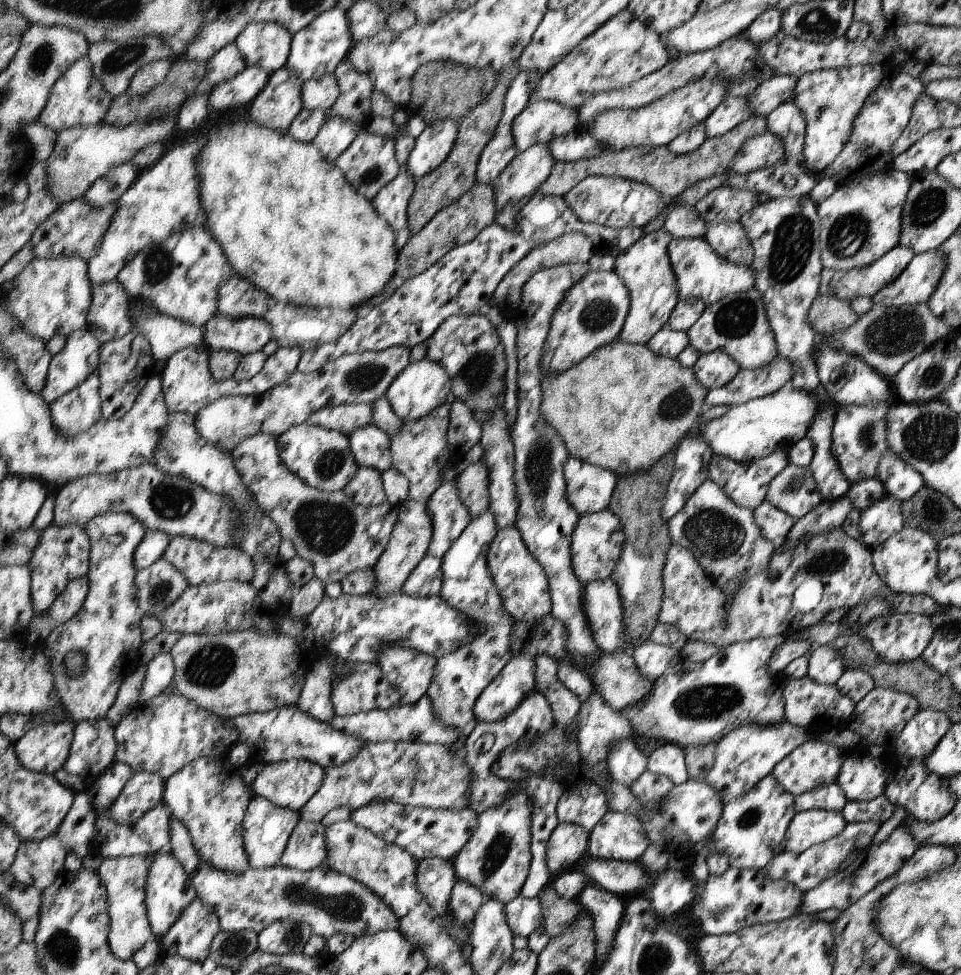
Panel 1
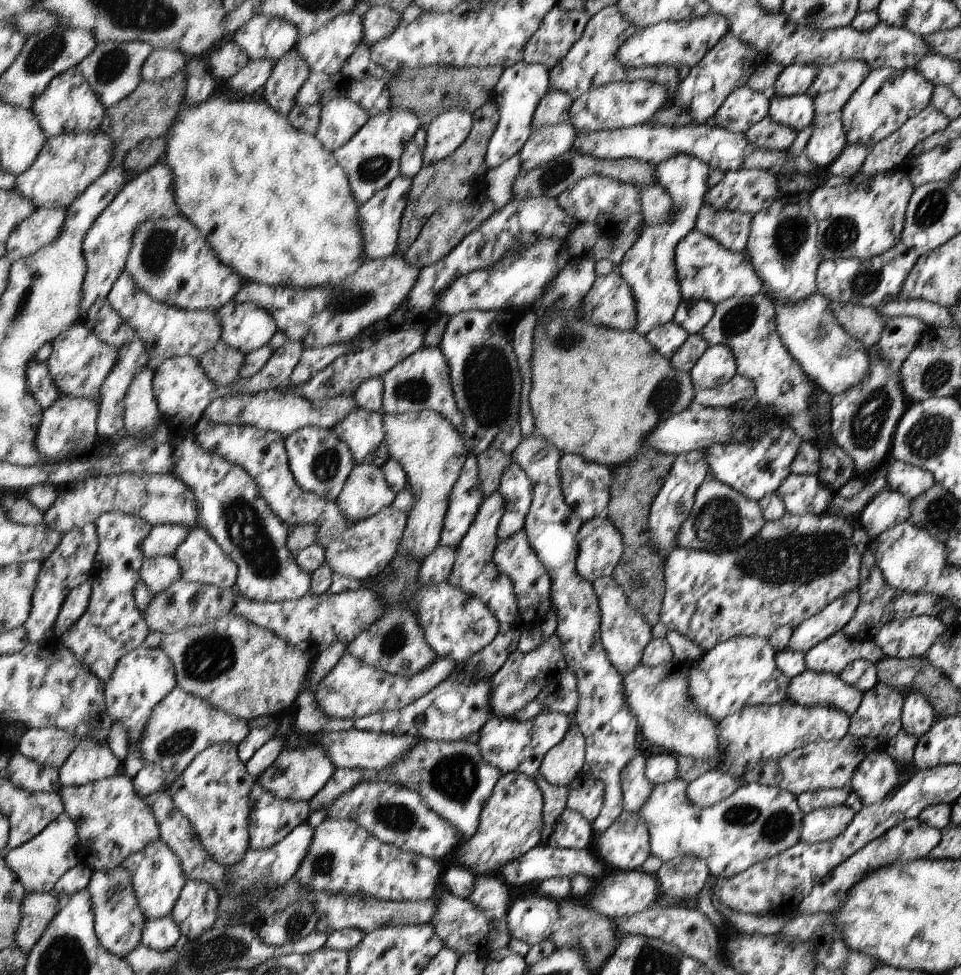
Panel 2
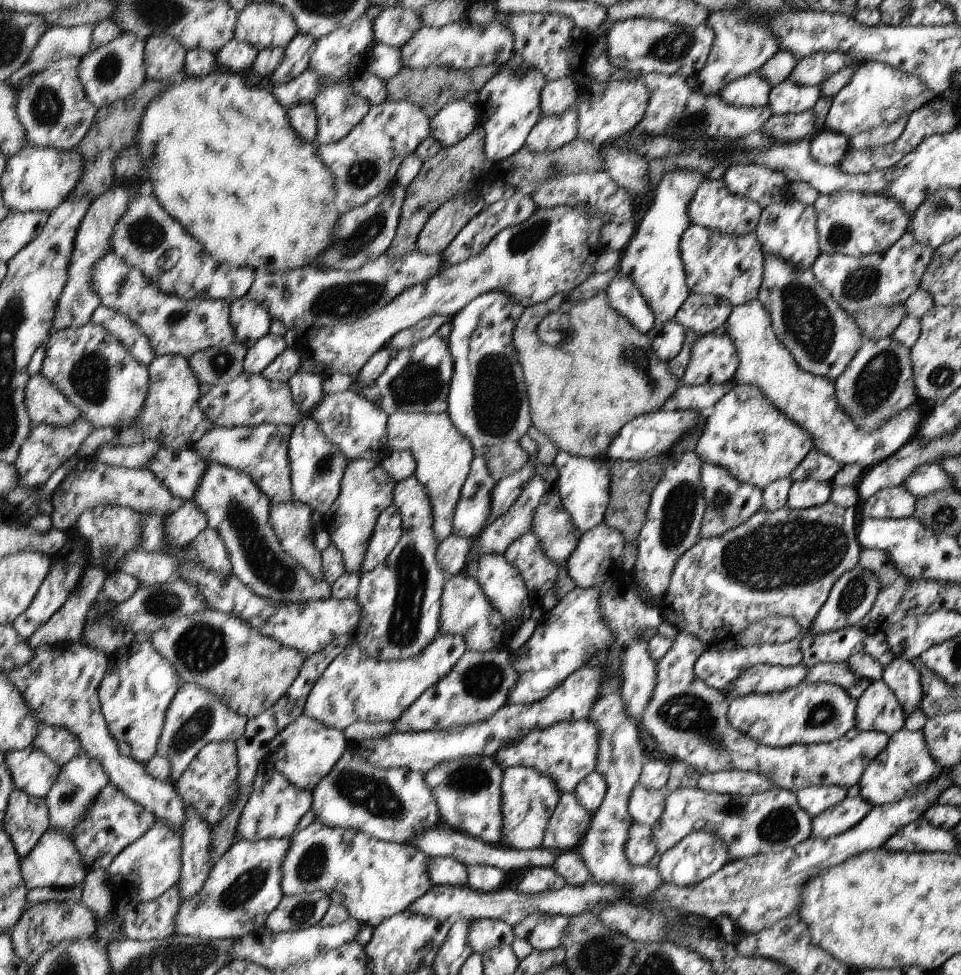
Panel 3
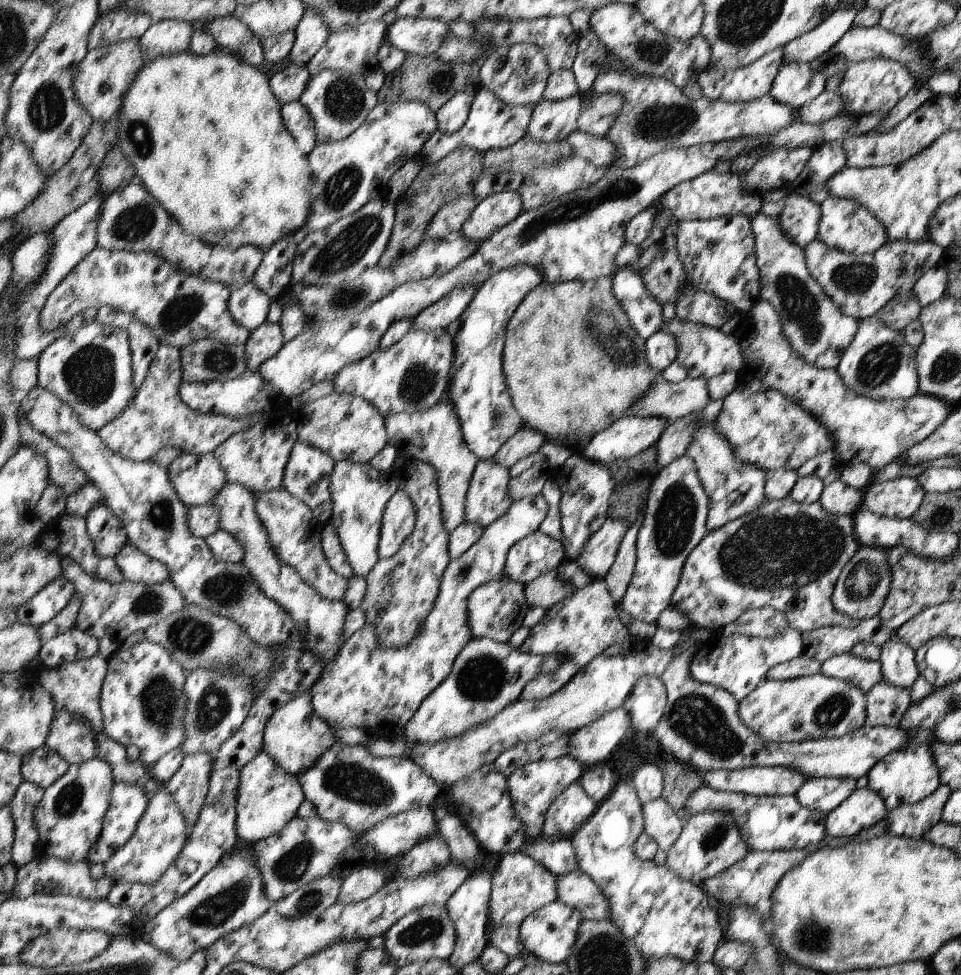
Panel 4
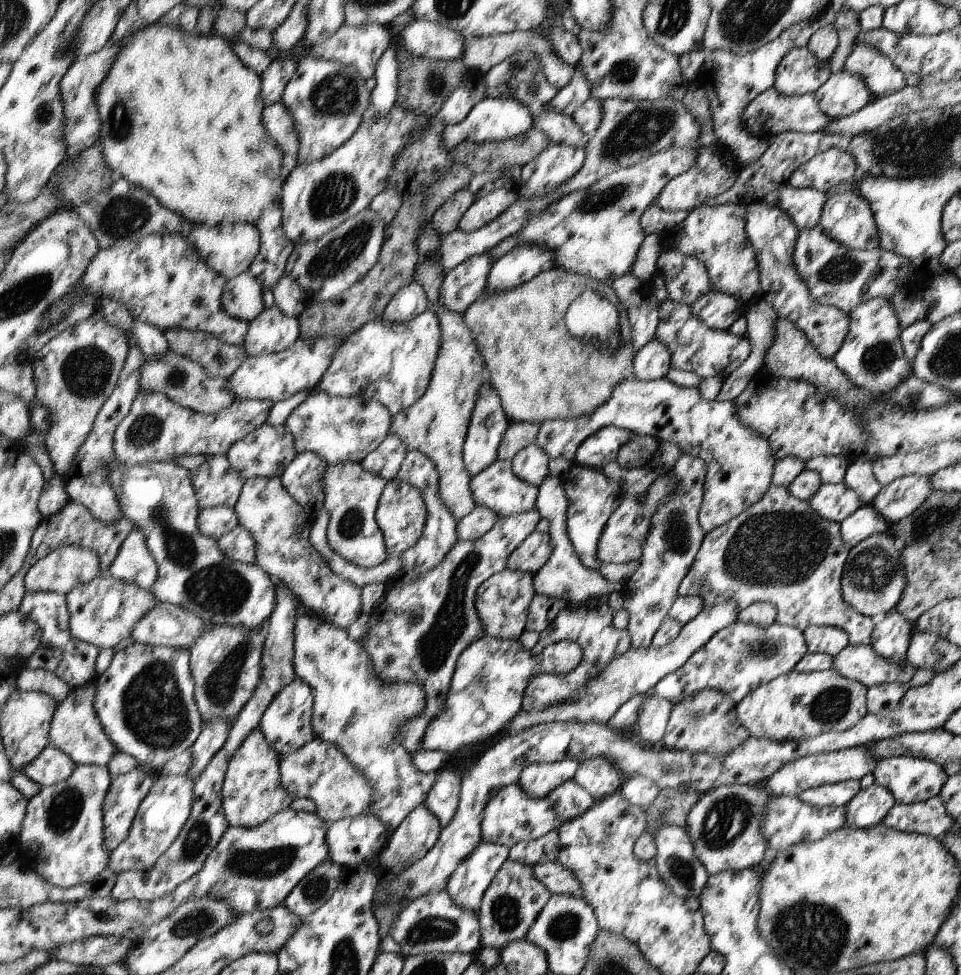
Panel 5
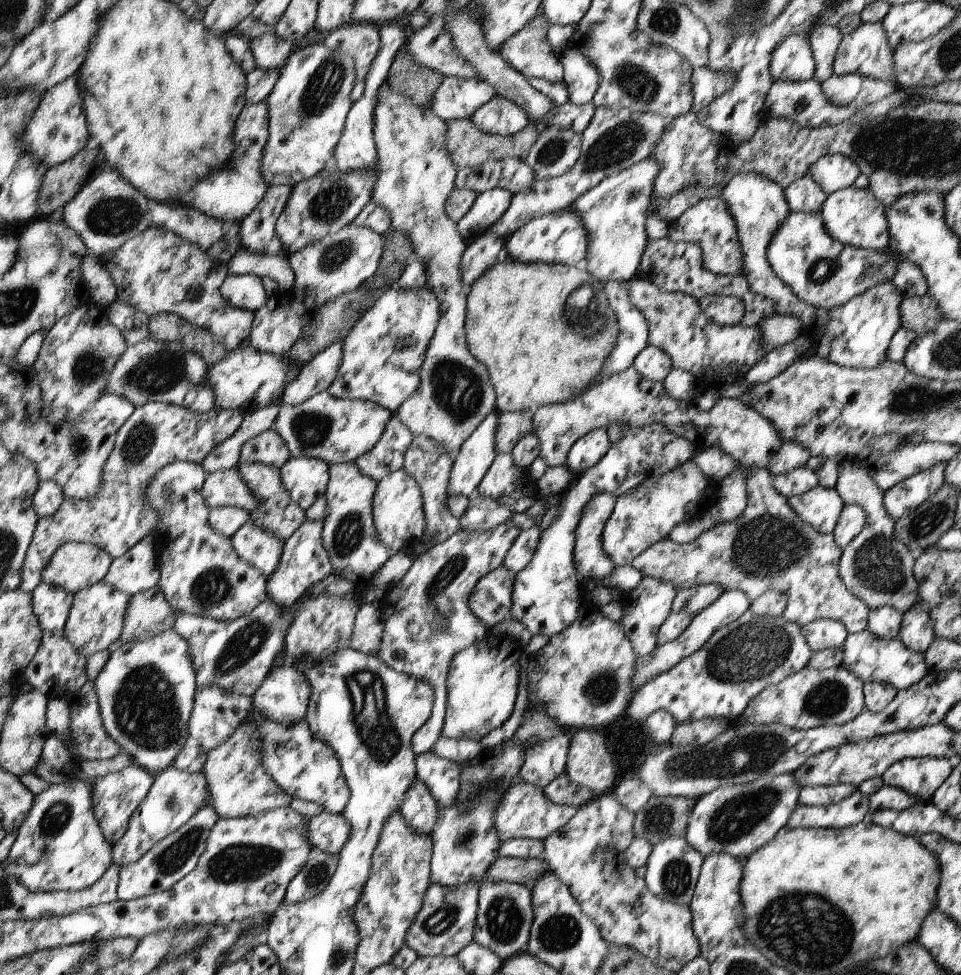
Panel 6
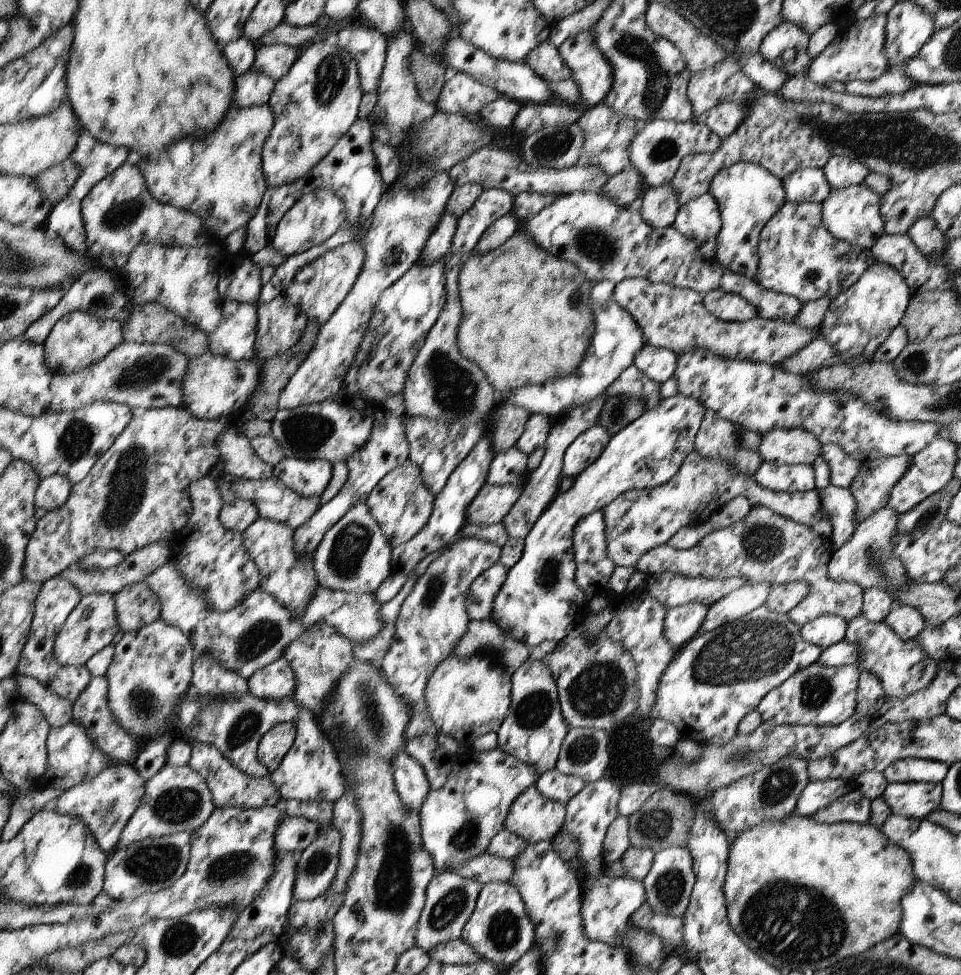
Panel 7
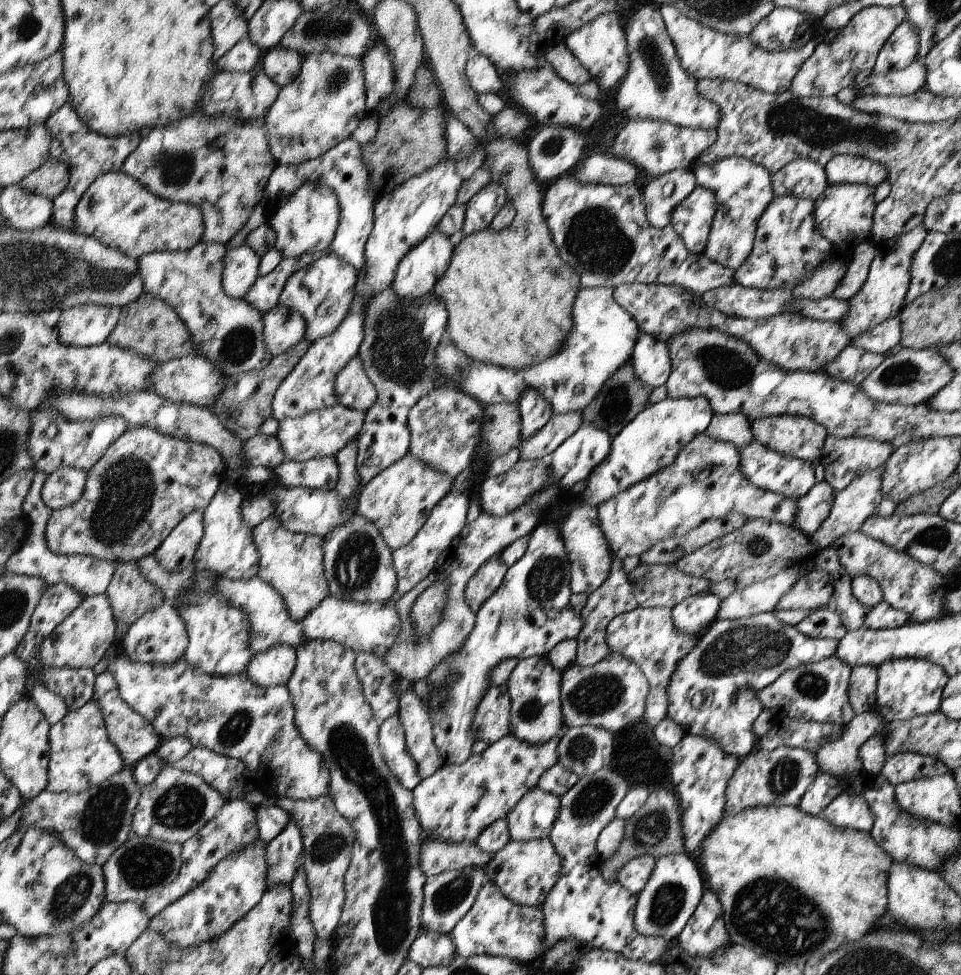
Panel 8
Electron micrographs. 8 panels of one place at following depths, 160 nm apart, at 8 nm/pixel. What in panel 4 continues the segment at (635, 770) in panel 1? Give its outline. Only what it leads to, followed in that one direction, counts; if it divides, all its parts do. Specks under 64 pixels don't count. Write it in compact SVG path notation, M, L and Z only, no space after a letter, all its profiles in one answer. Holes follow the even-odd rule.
M662 797L646 803L642 815L644 832L658 844L660 850L667 853L681 837L685 820Z

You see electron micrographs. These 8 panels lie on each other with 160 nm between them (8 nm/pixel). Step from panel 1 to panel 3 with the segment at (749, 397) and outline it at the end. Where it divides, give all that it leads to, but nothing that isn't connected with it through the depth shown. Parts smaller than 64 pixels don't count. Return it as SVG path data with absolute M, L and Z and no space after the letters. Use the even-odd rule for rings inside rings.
M735 378L724 385L694 384L690 387L688 384L681 383L678 384L676 392L668 398L665 408L708 413L721 401L722 396L728 394L737 384Z

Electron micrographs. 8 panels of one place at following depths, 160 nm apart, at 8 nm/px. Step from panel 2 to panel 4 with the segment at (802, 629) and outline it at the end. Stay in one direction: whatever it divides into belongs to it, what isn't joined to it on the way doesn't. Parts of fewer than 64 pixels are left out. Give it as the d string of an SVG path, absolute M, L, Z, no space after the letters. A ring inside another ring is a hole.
M860 545L857 554L849 565L843 566L833 594L834 608L842 614L858 619L870 619L880 613L890 592L892 570L886 557L887 550L872 546Z

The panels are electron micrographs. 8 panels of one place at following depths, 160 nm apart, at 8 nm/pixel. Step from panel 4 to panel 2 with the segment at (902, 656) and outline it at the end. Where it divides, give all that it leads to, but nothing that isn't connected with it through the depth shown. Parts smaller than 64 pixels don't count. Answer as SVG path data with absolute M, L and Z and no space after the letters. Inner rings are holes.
M914 690L904 693L904 698L901 728L905 733L920 740L921 736L925 736L936 722L936 713L926 698Z

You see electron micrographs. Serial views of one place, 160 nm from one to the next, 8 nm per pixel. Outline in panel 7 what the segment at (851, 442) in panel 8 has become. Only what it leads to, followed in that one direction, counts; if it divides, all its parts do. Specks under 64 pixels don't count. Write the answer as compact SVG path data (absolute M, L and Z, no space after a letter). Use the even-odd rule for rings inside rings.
M824 444L821 456L830 466L831 484L836 487L849 489L860 472L860 463L840 446Z

